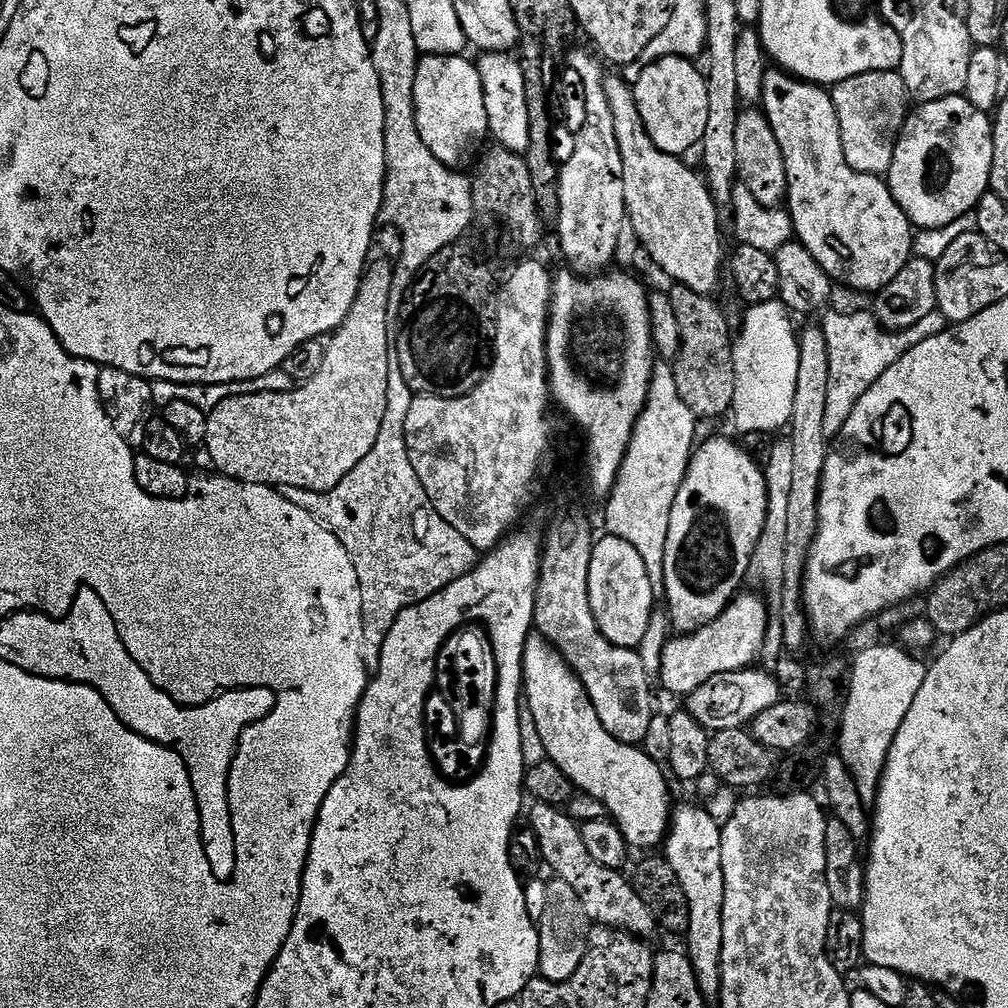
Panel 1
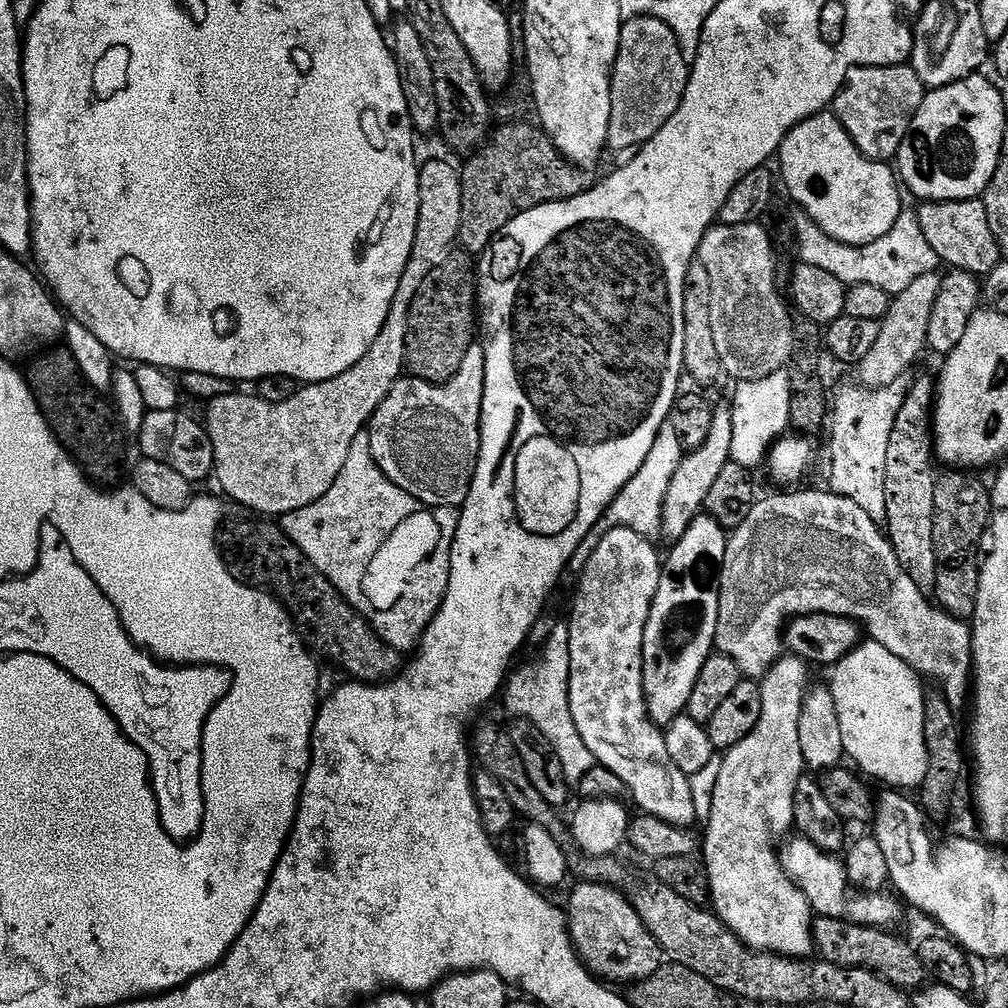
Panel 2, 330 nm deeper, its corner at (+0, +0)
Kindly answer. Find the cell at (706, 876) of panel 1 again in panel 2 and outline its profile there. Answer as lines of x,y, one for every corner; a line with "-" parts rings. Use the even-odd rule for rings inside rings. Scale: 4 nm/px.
615,528
614,530
610,530
610,534
606,534
602,538
602,542
598,542
594,554
590,554
590,562
586,562
586,566
578,573
580,585
576,588
576,601
572,604
572,617
567,617
566,620
570,632
570,709
574,716
574,723
578,726
578,734
582,734
582,742
586,742
590,754
594,754
597,765
601,769
604,767
606,771
613,772
628,787
628,792
632,795
633,802
640,807
639,811
645,816
653,816
654,818
661,819
662,822
687,829
689,827
688,824
697,823
698,820
694,794
691,793
690,778
675,765
674,759
670,758
670,753
666,750
666,738
664,737
661,725
656,724
650,718
648,704
644,700
644,683
642,682
644,631
646,630
646,622
650,618
654,594
660,585
660,569
662,567
662,556
656,553
656,548
652,544
655,543
649,537
638,534
638,530

